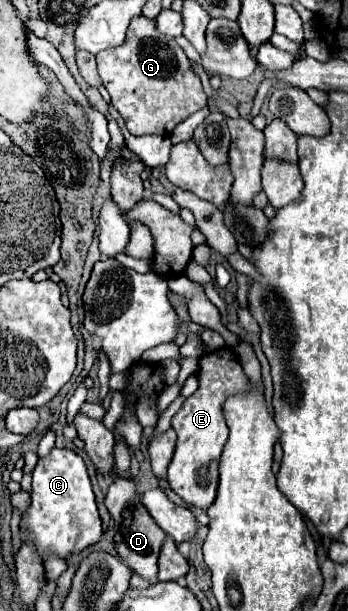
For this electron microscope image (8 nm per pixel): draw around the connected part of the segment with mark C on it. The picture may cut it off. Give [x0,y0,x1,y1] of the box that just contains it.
[19,448,103,560]

